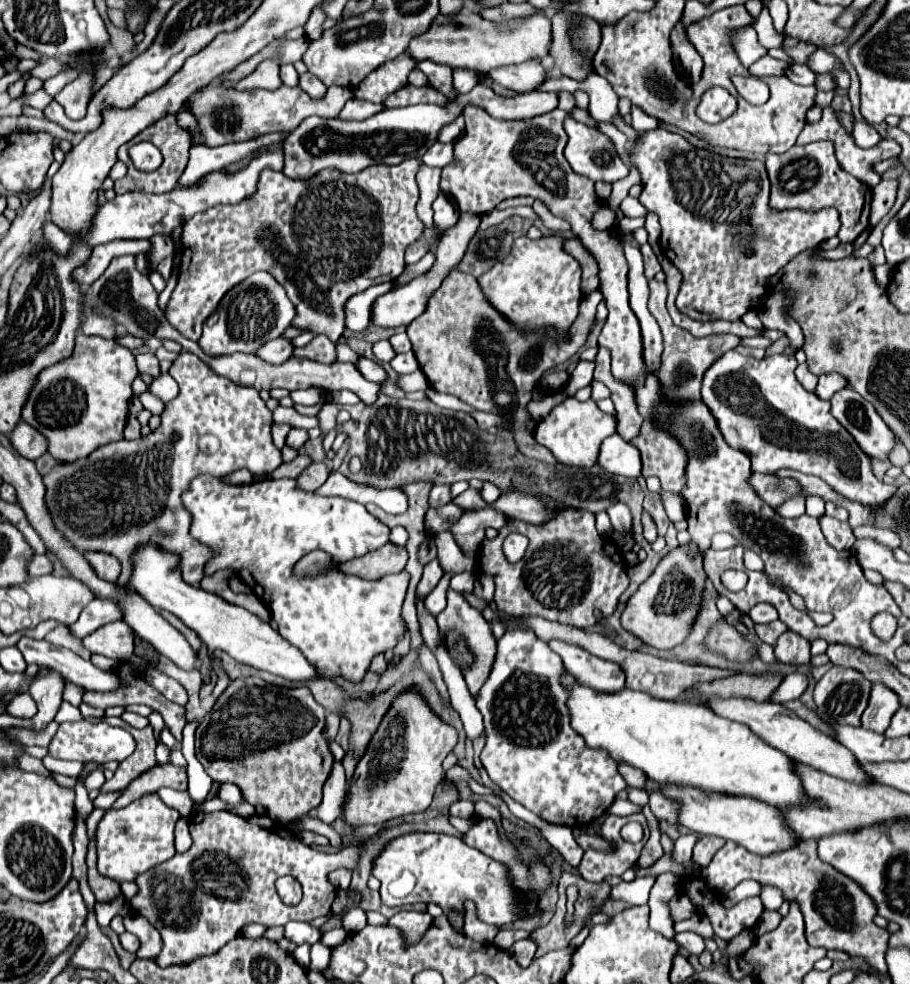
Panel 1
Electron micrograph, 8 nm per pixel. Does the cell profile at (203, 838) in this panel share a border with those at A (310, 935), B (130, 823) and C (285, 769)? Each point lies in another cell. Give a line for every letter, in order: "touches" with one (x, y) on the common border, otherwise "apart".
A: touches (296, 920)
B: touches (155, 866)
C: touches (275, 820)

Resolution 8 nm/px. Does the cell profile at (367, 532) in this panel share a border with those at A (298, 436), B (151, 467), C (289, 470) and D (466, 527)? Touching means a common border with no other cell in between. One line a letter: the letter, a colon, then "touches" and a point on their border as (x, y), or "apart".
A: apart
B: touches (209, 546)
C: touches (282, 478)
D: apart

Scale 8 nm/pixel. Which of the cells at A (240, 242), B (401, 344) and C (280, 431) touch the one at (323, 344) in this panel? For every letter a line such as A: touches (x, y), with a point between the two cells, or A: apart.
A: touches (327, 337)
B: apart
C: apart

